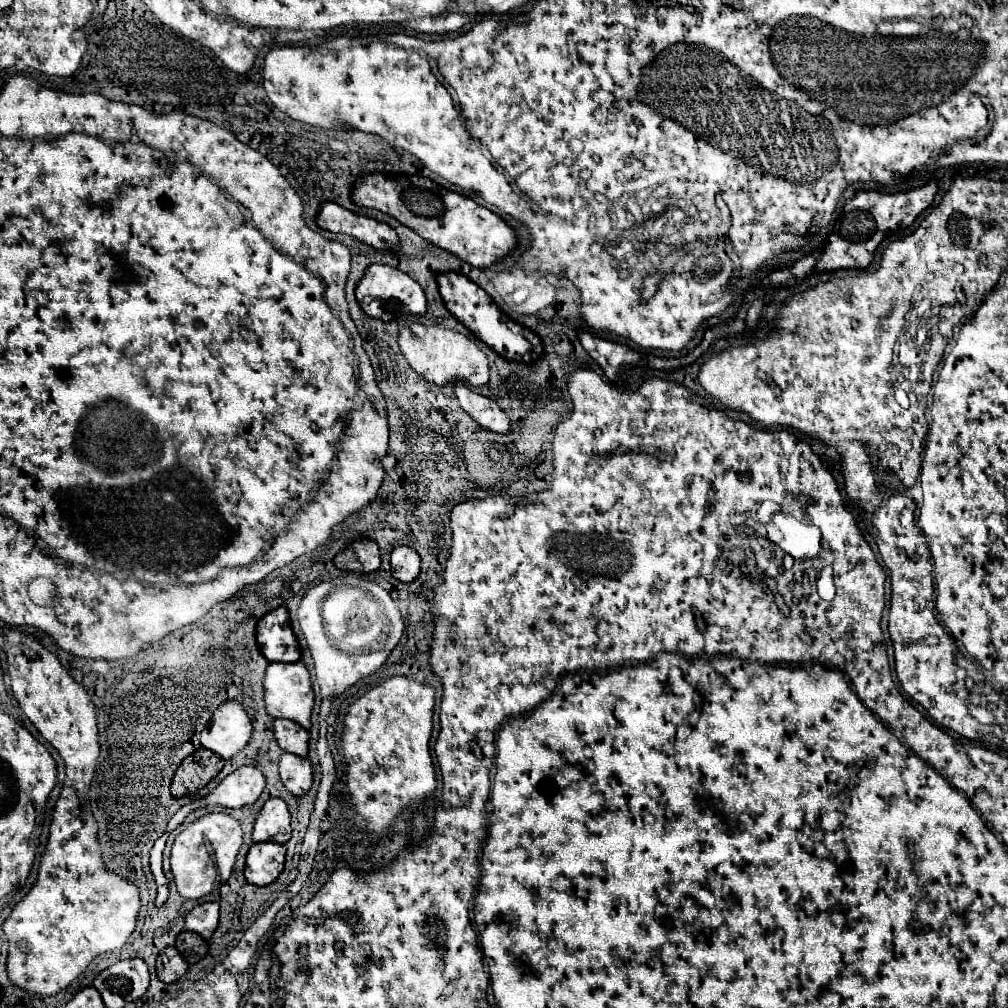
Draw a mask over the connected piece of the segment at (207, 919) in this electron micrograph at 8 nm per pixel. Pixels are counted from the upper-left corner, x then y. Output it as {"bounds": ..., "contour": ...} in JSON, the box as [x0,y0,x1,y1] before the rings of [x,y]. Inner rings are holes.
{"bounds":[185,903,219,939],"contour":[[[219,903],[197,905],[185,917],[187,929],[199,933],[203,939],[209,939],[213,935],[213,931],[217,929],[217,921],[219,921]]]}

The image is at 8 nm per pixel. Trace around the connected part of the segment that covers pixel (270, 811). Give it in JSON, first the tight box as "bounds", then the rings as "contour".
{"bounds":[253,799,291,843],"contour":[[[269,799],[257,819],[255,819],[255,829],[253,829],[253,841],[263,843],[263,841],[275,841],[275,843],[287,843],[291,837],[291,815],[281,799]]]}

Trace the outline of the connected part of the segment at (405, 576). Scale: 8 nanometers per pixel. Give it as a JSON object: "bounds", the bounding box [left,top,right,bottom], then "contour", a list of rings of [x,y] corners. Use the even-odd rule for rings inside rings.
{"bounds":[391,547,421,583],"contour":[[[395,547],[391,551],[391,573],[395,579],[403,583],[411,583],[417,579],[421,569],[421,557],[411,547]]]}

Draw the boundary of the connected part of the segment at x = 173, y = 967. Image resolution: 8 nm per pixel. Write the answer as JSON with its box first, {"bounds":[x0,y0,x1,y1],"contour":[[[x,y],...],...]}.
{"bounds":[157,947,187,983],"contour":[[[165,947],[157,957],[157,977],[163,983],[175,983],[187,973],[187,963],[175,947]]]}

